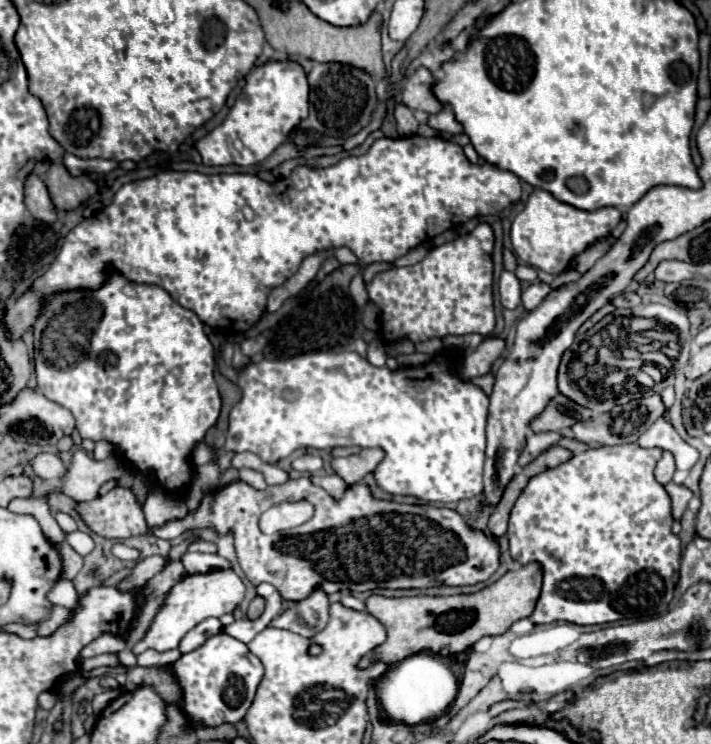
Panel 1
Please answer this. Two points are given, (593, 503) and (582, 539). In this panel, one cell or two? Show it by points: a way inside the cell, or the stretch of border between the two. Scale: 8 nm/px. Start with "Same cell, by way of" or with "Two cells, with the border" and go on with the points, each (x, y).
Same cell, by way of (572, 523), (577, 537)

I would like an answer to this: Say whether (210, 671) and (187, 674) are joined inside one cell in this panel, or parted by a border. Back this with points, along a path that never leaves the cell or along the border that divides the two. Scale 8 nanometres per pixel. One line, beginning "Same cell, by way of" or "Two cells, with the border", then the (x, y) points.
Same cell, by way of (190, 670)

